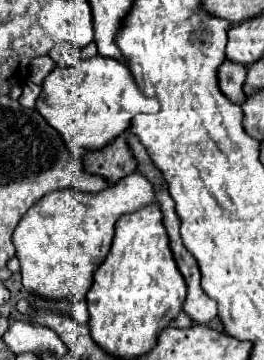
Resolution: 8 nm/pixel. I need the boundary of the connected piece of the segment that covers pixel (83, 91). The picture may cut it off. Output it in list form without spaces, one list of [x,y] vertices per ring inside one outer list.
[[[94,55],[76,67],[56,67],[44,79],[36,109],[64,137],[70,151],[76,151],[76,157],[82,157],[88,149],[100,149],[116,135],[122,135],[136,113],[158,111],[158,103],[140,95],[124,61]]]

